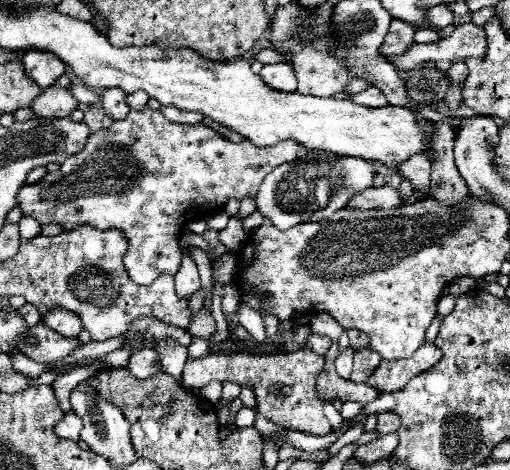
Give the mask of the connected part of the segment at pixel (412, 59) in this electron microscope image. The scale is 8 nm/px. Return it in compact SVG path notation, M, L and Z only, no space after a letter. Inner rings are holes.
M474 23L458 25L450 37L436 43L412 43L404 55L388 59L400 71L412 71L416 65L430 61L462 61L466 57L484 57L486 33Z

